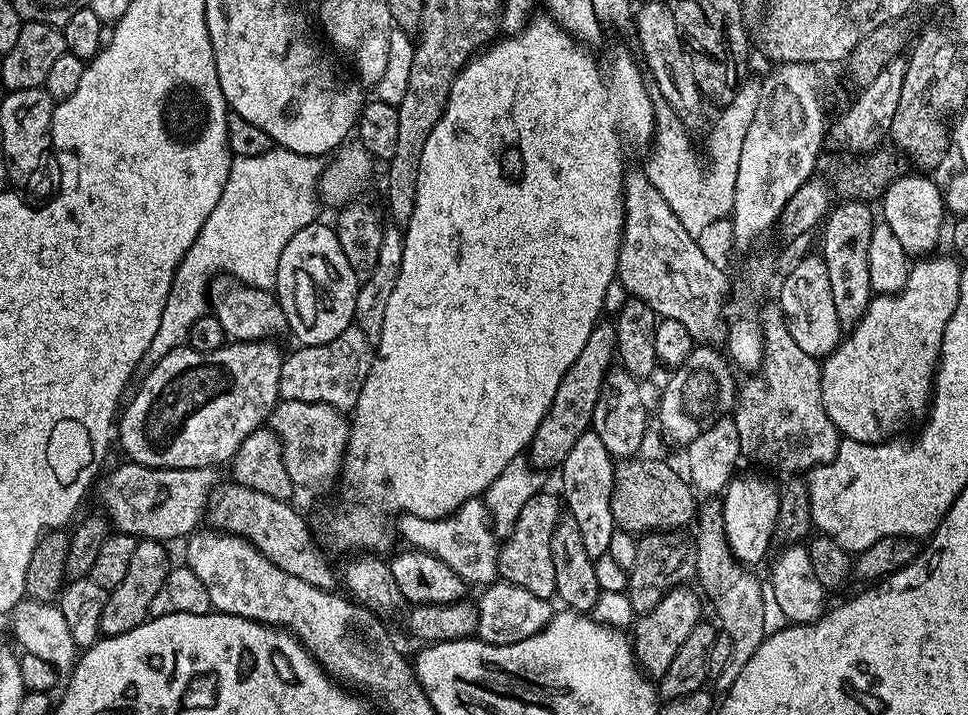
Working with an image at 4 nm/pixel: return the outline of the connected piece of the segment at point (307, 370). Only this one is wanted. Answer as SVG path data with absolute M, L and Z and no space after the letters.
M358 327L347 328L325 344L297 347L297 352L287 353L280 367L280 400L314 402L337 410L351 410L362 394L362 382L370 374L374 355L373 341Z

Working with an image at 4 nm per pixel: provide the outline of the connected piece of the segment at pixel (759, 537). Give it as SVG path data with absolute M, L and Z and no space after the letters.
M764 476L732 477L727 488L722 493L722 509L724 511L724 526L730 550L736 559L745 566L756 566L768 552L768 547L774 544L776 523L778 522L778 498L780 490L777 481L767 480Z

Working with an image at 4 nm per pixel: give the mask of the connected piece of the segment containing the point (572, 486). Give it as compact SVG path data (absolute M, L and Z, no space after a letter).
M591 430L582 434L578 442L574 442L570 454L566 454L564 463L558 469L561 488L559 491L562 493L563 503L578 522L582 543L586 546L586 554L590 554L593 558L599 558L607 553L610 538L614 538L618 530L611 506L615 473L614 457L610 454L610 450L606 450L602 438L598 438L598 434Z

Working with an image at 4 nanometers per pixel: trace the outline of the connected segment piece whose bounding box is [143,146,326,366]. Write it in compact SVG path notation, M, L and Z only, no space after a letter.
M279 146L257 157L233 159L218 206L210 210L206 226L202 226L194 246L190 246L174 274L158 334L154 334L154 342L143 358L145 365L158 363L166 353L187 341L190 326L209 311L209 284L213 277L224 273L250 287L275 289L278 258L282 258L286 242L317 219L316 200L318 204L318 189L325 172L321 157L294 154Z

